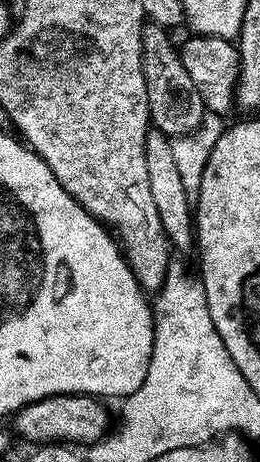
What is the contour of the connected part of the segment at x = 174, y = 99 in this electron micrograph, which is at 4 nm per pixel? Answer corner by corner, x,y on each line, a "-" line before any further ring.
151,22
142,25
142,65
144,66
144,86
148,86
148,106
153,127
165,136
177,138
194,132
202,124
202,116
207,115
200,90
192,86
184,62
180,62
179,45
170,41
171,33

